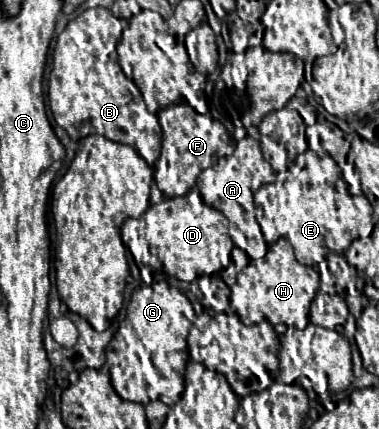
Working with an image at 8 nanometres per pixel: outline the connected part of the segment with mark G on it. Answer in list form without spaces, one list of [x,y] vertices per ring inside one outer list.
[[[155,282],[153,285],[142,284],[131,295],[129,305],[127,305],[127,317],[121,321],[119,325],[119,331],[113,335],[109,347],[107,347],[107,365],[109,365],[109,371],[111,371],[111,383],[115,387],[115,391],[119,393],[121,399],[125,401],[135,401],[135,403],[141,403],[141,405],[147,405],[149,401],[163,401],[165,405],[175,405],[179,399],[181,399],[181,393],[183,393],[183,367],[187,363],[187,335],[189,335],[189,329],[191,329],[192,319],[196,317],[196,313],[189,299],[175,287],[171,287],[167,282]]]

